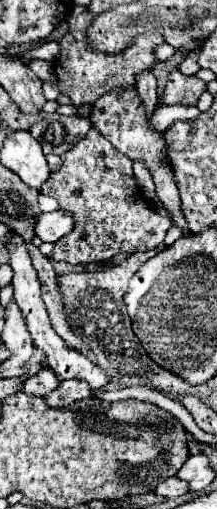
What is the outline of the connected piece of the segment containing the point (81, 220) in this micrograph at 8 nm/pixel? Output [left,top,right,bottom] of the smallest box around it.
[41,127,171,263]

